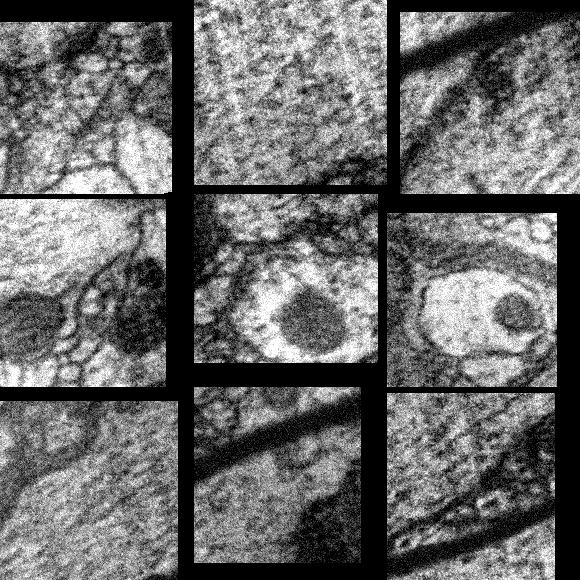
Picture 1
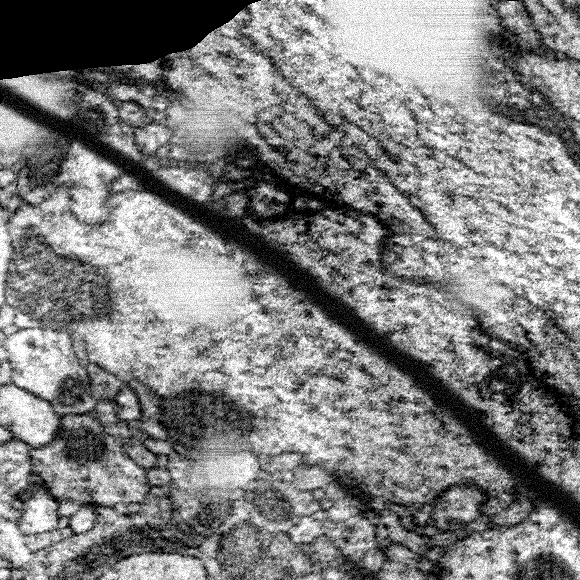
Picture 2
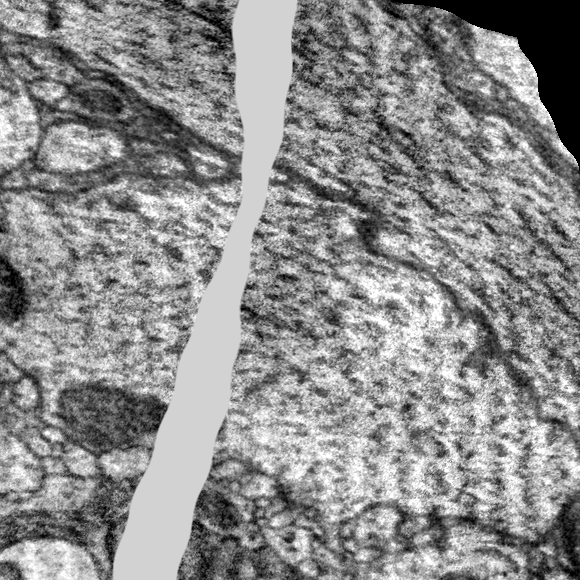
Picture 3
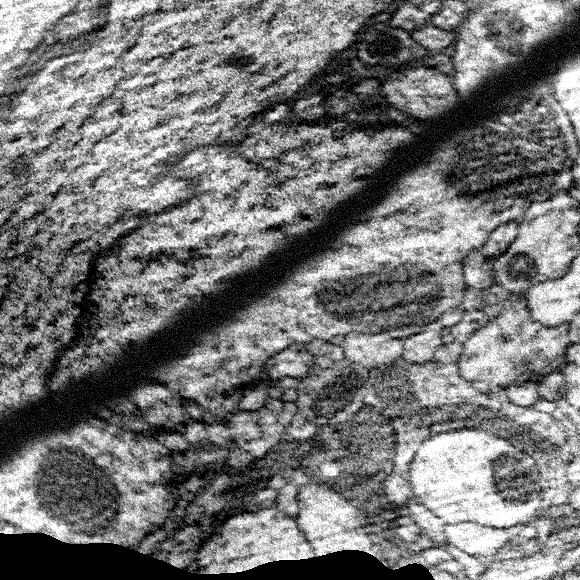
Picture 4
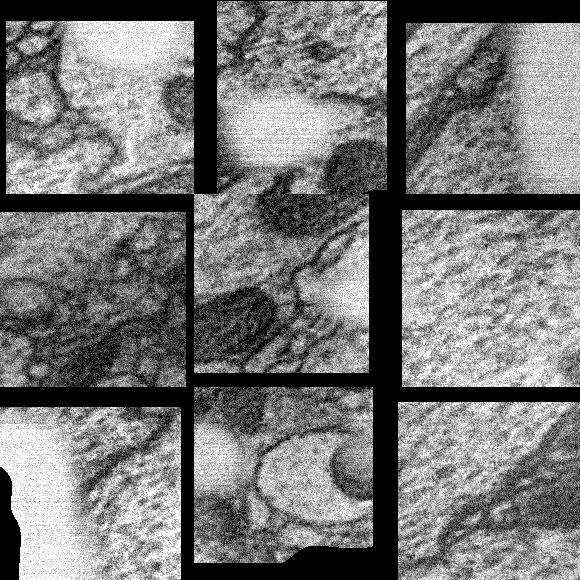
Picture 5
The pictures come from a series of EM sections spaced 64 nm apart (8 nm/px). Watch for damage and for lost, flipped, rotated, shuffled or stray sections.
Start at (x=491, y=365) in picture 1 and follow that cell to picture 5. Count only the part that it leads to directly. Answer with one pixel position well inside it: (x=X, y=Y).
(x=297, y=537)

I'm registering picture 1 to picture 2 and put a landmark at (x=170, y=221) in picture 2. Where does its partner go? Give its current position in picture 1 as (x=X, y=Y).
(x=227, y=479)

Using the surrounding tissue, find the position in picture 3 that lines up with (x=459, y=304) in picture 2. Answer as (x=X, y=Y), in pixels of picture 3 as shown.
(x=436, y=285)

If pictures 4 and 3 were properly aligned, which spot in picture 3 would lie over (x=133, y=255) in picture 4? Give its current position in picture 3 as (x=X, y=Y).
(x=448, y=308)

